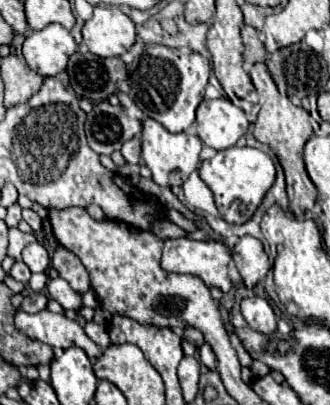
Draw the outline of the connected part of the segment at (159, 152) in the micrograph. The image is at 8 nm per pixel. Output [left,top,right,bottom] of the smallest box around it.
[142,117,202,189]

